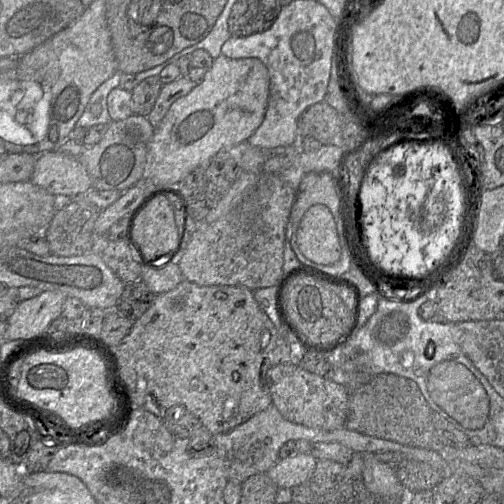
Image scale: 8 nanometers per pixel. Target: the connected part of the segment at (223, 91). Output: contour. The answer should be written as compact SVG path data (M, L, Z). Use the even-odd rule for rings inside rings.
M220 55L206 71L204 80L186 96L176 100L154 130L149 143L143 179L154 186L179 185L193 170L205 167L218 153L248 142L262 124L269 99L269 72L257 58L231 59Z

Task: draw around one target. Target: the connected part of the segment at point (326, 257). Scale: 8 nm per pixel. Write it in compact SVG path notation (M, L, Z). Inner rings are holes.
M317 204L304 214L298 230L301 253L318 265L334 265L342 254L336 221L325 205Z

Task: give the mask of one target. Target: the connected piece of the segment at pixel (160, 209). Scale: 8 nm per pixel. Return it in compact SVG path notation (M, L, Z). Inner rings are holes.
M165 196L155 198L140 213L131 236L147 258L174 250L177 243L174 209Z

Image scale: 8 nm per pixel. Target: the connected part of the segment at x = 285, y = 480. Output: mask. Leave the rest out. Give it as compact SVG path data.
M297 454L278 461L266 472L279 488L307 483L317 465L311 454Z

